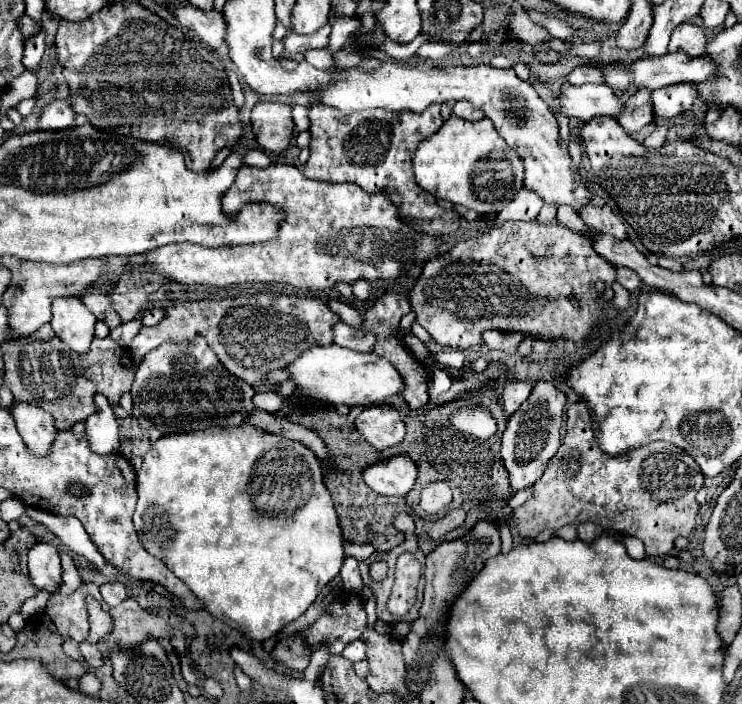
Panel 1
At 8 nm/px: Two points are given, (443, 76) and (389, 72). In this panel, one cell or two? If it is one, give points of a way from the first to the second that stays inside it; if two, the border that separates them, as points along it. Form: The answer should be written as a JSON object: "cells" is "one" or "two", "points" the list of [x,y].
{"cells":"one","points":[[416,76]]}

